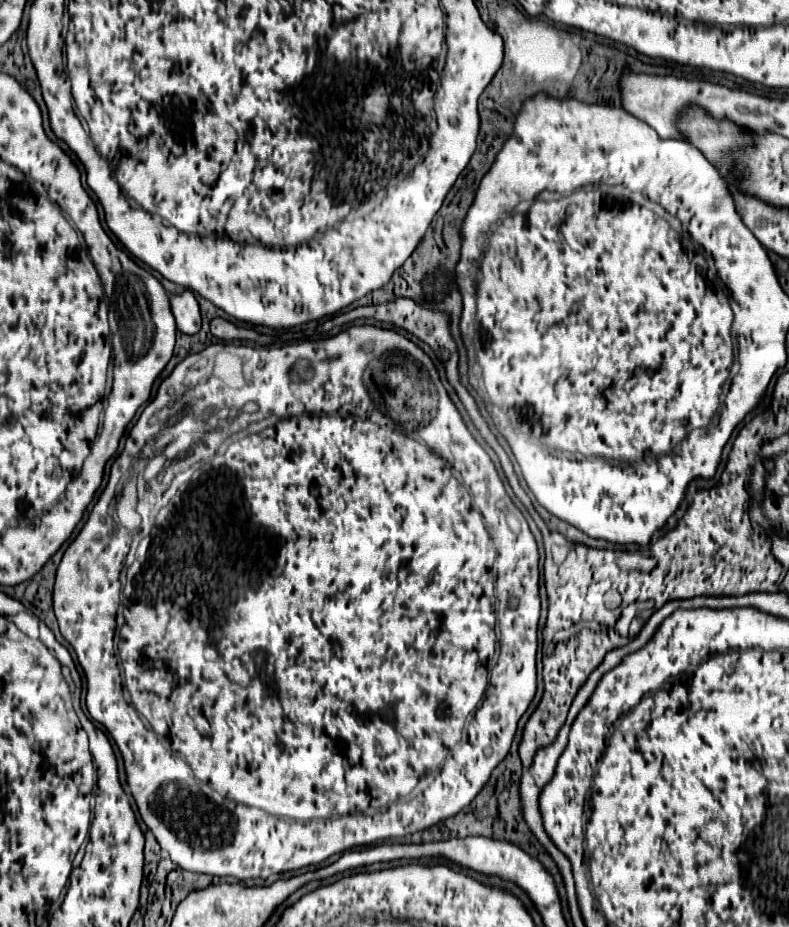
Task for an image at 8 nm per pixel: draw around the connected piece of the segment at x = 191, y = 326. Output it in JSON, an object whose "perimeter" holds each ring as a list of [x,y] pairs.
{"perimeter":[[[184,291],[182,295],[174,295],[170,299],[170,305],[172,305],[174,319],[176,319],[176,327],[186,335],[196,335],[202,323],[196,297],[190,291]]]}

